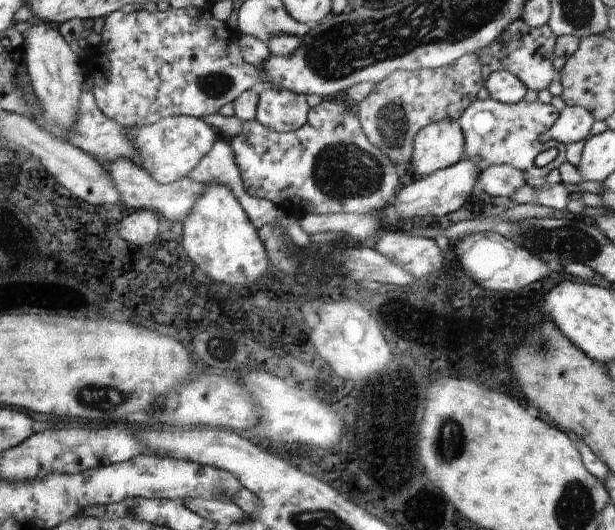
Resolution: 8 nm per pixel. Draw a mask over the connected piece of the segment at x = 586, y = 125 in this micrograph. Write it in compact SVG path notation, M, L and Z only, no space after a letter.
M567 106L559 113L559 120L550 131L550 138L568 146L585 140L595 123L594 116L584 108Z

